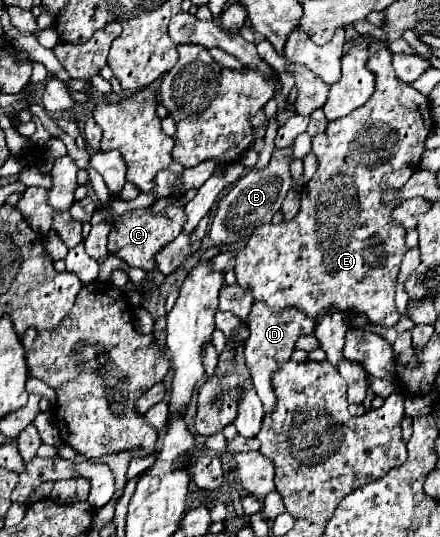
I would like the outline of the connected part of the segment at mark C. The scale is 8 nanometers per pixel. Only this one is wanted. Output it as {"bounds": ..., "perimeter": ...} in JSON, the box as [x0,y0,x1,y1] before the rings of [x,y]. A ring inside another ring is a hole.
{"bounds":[109,207,185,271],"perimeter":[[[167,207],[159,215],[151,215],[147,209],[137,209],[123,217],[109,217],[111,221],[117,221],[117,229],[109,235],[109,251],[117,253],[131,267],[139,267],[143,271],[153,271],[155,269],[153,255],[181,233],[181,227],[185,221],[183,217],[185,217],[183,207]]]}

